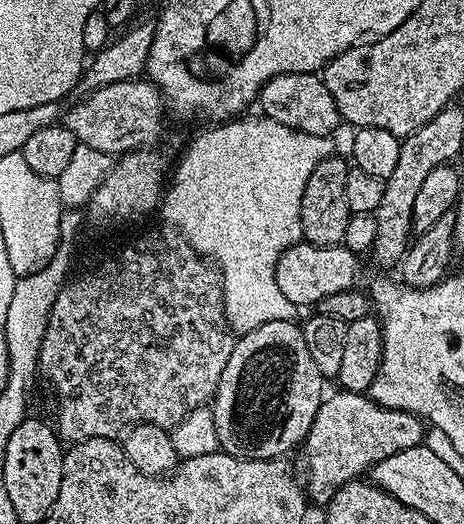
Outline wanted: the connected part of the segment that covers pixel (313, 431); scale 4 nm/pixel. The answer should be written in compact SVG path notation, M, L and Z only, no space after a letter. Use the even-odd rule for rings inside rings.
M339 389L338 394L323 397L320 408L316 412L316 420L312 420L312 428L306 434L304 451L306 450L306 478L304 489L311 503L325 504L330 501L345 482L352 482L363 477L365 472L373 471L380 460L388 460L388 456L396 456L396 452L404 452L404 448L421 446L424 442L424 422L416 414L403 410L384 408L376 404L365 393L357 394L351 390Z

